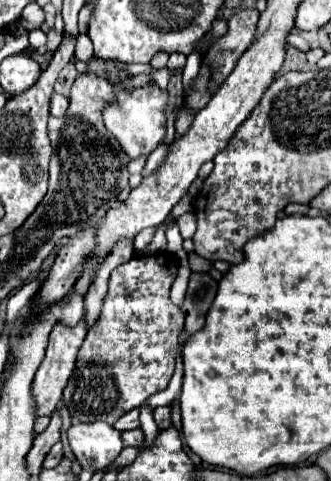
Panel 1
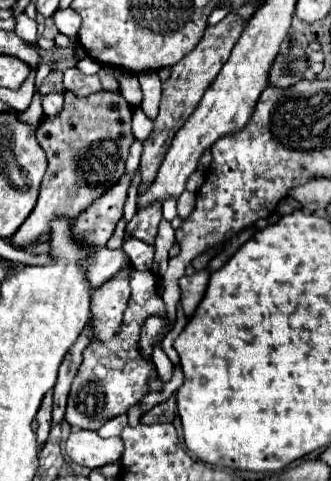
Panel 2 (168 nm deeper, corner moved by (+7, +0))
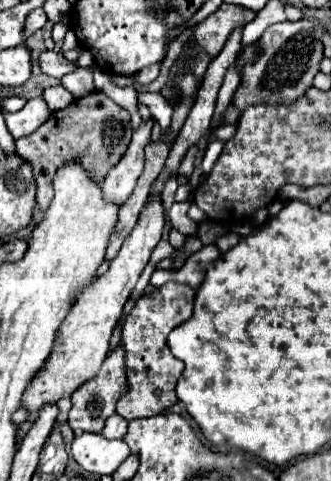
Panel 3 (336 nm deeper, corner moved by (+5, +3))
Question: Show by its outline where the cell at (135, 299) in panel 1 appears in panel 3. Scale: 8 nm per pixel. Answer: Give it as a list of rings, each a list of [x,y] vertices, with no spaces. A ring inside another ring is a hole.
[[[120,341],[106,357],[106,361],[102,363],[100,371],[88,379],[86,383],[82,383],[74,393],[72,393],[72,411],[68,417],[68,425],[72,427],[72,431],[82,433],[100,433],[104,427],[104,421],[116,411],[116,403],[118,399],[128,391],[128,379],[126,379],[126,353],[124,353],[124,343]]]

